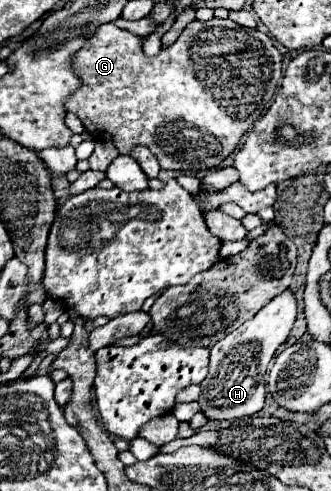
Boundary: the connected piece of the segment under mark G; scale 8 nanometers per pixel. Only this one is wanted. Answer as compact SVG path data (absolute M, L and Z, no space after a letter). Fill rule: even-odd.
M211 18L209 22L193 20L181 32L175 44L163 48L153 58L141 50L141 38L115 26L113 22L107 22L101 24L91 38L87 38L75 56L77 74L83 86L67 98L65 108L81 118L85 130L95 140L111 140L119 154L131 154L135 146L143 144L149 146L165 170L215 168L239 144L241 136L251 128L251 124L267 112L283 78L281 62L283 56L267 34L237 26L229 18ZM235 82L239 82L239 90L229 90L229 86Z

